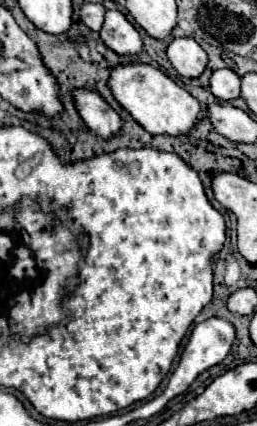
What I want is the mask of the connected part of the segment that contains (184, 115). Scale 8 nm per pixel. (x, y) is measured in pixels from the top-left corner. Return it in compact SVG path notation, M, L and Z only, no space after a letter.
M141 62L117 64L109 68L107 86L113 98L149 132L149 134L185 134L199 120L199 102L181 86L177 86L159 68Z

